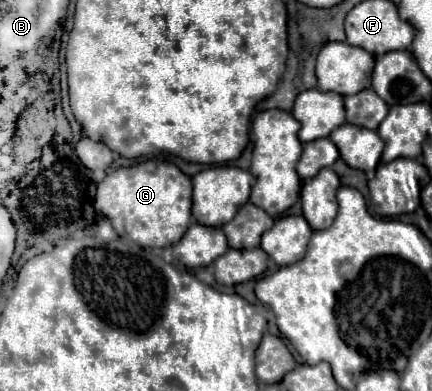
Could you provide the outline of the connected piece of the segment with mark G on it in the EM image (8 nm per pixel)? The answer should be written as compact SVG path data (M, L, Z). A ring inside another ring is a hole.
M147 159L131 167L119 167L107 173L95 195L95 211L107 217L121 239L141 247L175 245L191 223L191 179L171 161Z

